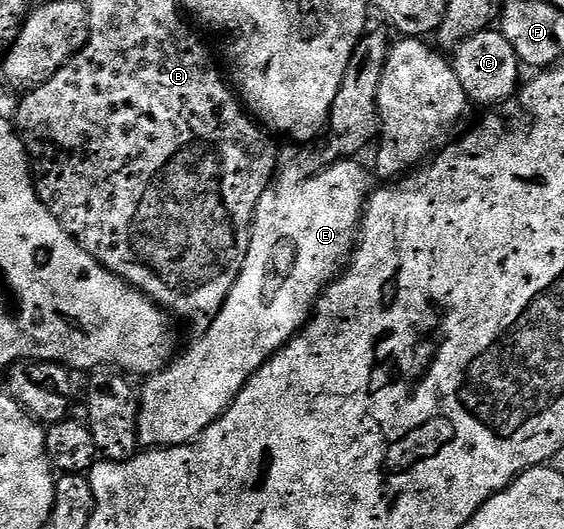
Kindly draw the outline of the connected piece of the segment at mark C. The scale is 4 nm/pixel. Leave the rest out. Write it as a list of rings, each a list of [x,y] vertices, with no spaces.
[[[488,28],[469,36],[460,46],[454,47],[453,65],[457,72],[457,80],[461,80],[461,88],[465,88],[468,99],[479,106],[499,108],[502,102],[516,97],[521,89],[519,70],[521,63],[517,52],[513,52],[513,44],[505,40],[505,36],[497,28]]]

